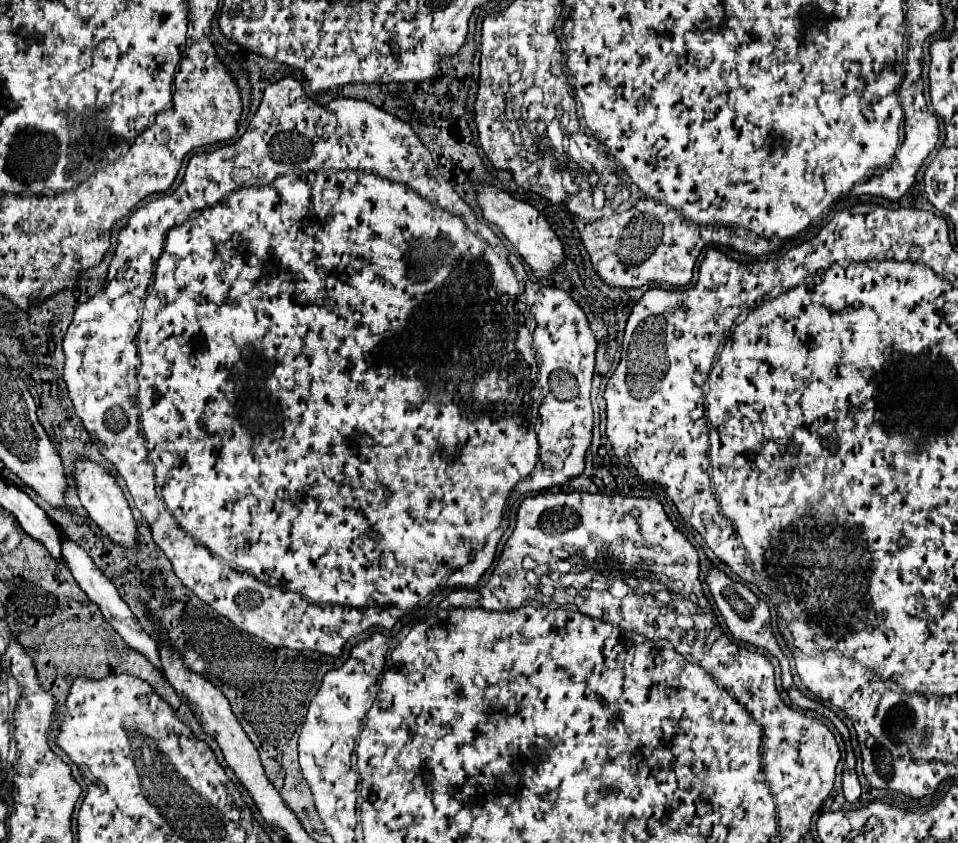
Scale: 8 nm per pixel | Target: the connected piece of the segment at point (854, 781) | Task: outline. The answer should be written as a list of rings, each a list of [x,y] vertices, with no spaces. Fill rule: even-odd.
[[[846,746],[846,762],[844,762],[844,774],[842,774],[842,784],[844,784],[844,796],[848,802],[856,802],[858,796],[860,796],[860,782],[858,782],[858,776],[856,776],[856,770],[854,770],[854,752],[852,752],[852,746],[848,748]]]

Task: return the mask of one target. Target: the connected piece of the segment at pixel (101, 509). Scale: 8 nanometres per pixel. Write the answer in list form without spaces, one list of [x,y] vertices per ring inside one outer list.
[[[80,458],[74,464],[74,482],[76,482],[76,492],[78,498],[82,502],[82,506],[86,508],[88,516],[100,526],[102,532],[106,532],[116,544],[124,546],[124,548],[136,548],[136,522],[132,518],[130,506],[116,482],[116,478],[102,468],[100,464],[88,460],[88,458]]]

